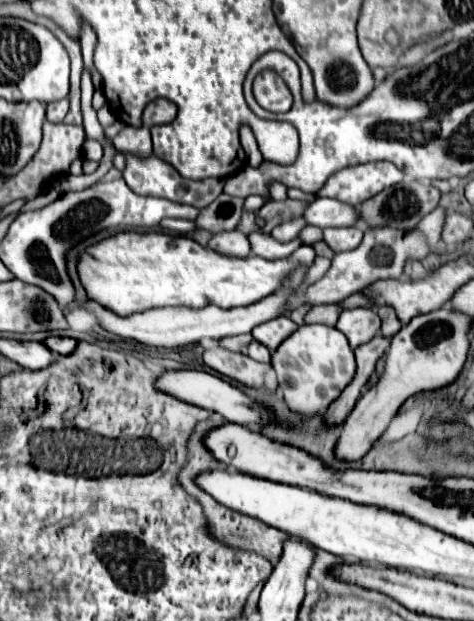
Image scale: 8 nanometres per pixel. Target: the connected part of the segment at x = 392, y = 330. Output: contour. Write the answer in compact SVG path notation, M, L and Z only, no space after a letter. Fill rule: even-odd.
M381 307L377 313L379 313L379 317L381 317L379 335L391 339L391 337L401 329L401 321L397 319L397 315L395 315L395 311L393 311L391 307Z

